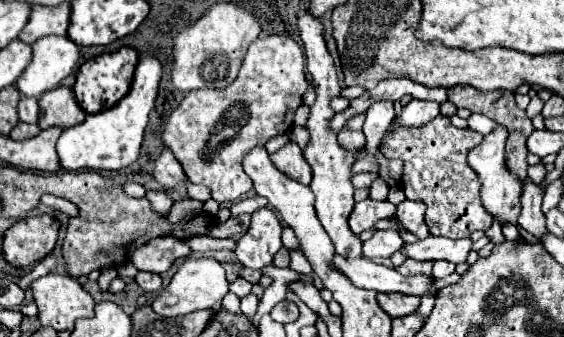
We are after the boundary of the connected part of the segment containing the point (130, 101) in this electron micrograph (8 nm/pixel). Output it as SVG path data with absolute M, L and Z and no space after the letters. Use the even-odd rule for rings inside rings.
M145 56L139 60L131 90L119 104L115 104L109 110L89 114L83 124L63 130L63 134L57 140L57 156L59 166L63 170L119 170L129 164L133 164L141 150L143 130L149 120L149 112L155 106L157 88L161 80L161 62L155 56Z

